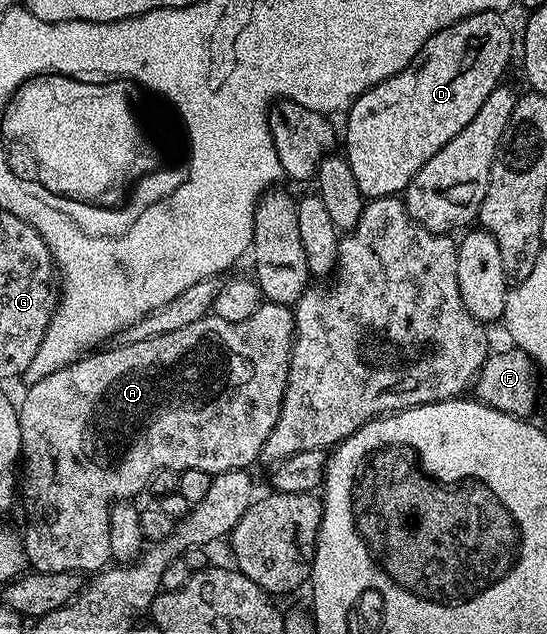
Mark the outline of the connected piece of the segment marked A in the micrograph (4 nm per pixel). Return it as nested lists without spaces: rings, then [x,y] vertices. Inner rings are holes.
[[[264,301],[248,319],[242,319],[238,323],[230,323],[215,315],[205,315],[178,331],[170,331],[170,335],[158,335],[154,339],[146,339],[129,345],[117,344],[116,349],[104,347],[99,351],[89,352],[79,361],[74,361],[42,379],[31,382],[27,386],[29,389],[25,391],[24,398],[18,401],[22,458],[22,476],[18,481],[18,497],[21,502],[24,500],[22,544],[24,554],[28,556],[28,565],[38,573],[66,571],[81,575],[95,574],[113,560],[110,549],[109,509],[115,502],[127,502],[134,498],[132,496],[135,493],[146,489],[149,482],[156,477],[155,473],[160,473],[163,469],[173,469],[172,473],[179,475],[185,469],[193,469],[215,475],[235,469],[248,469],[255,461],[259,462],[262,447],[266,439],[270,439],[270,431],[274,431],[274,423],[278,421],[280,414],[295,332],[296,320],[293,310],[287,305]]]

